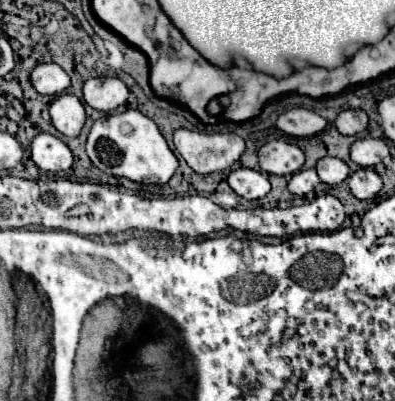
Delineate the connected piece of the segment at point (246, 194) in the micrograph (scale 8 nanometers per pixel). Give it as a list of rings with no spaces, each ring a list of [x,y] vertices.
[[[251,168],[233,170],[227,180],[229,180],[229,186],[233,188],[233,192],[237,192],[245,200],[263,198],[271,190],[267,176],[263,172],[251,170]]]

